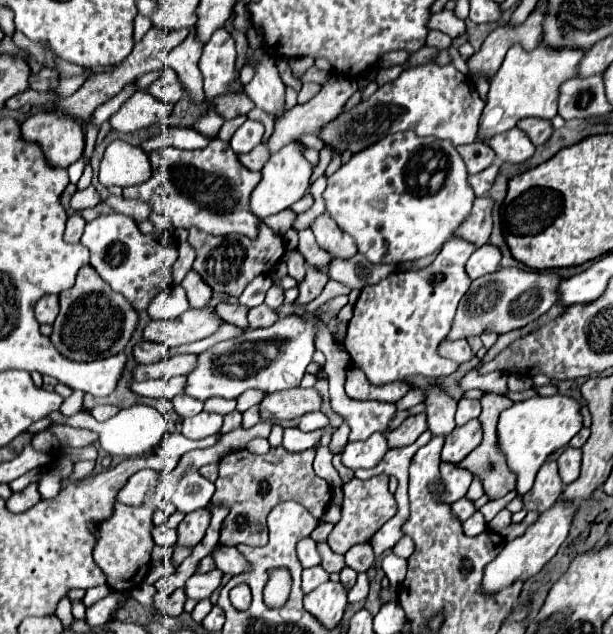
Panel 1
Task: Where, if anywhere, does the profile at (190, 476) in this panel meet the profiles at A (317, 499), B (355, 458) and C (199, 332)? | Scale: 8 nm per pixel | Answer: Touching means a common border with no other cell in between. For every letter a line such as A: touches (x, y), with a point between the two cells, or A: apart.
A: touches (214, 491)
B: apart
C: apart

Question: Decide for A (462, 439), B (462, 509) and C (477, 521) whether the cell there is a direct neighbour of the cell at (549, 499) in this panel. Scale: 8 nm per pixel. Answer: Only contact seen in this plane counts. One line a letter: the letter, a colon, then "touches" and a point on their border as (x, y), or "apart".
A: apart
B: apart
C: apart

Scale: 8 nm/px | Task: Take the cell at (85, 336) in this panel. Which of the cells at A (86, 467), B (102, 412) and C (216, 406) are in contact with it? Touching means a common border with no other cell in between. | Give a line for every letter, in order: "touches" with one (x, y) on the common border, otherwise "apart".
A: apart
B: apart
C: apart

